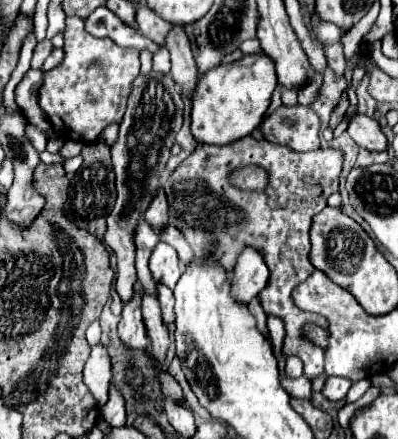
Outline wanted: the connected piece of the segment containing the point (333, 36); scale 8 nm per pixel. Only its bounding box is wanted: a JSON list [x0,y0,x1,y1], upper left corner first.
[311,23,343,43]

